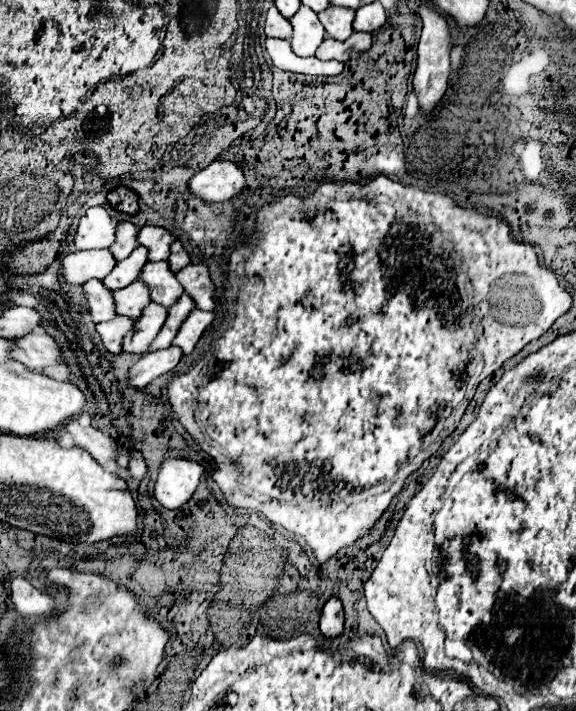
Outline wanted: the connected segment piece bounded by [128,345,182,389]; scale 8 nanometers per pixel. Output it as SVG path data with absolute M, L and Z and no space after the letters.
M174 345L168 349L144 353L142 359L130 369L130 381L128 383L136 389L144 389L156 377L172 371L180 359L182 359L182 351L180 351L180 347L174 347Z

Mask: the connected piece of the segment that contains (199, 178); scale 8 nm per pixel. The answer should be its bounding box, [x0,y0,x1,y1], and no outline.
[188,159,246,203]

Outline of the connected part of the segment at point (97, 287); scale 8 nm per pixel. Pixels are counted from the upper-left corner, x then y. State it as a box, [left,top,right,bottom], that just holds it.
[84,279,116,323]

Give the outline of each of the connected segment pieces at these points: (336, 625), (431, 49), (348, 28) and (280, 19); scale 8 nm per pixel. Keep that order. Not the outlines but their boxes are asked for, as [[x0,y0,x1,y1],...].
[[320,597,344,637],[414,5,450,115],[318,7,354,41],[266,7,292,39]]

